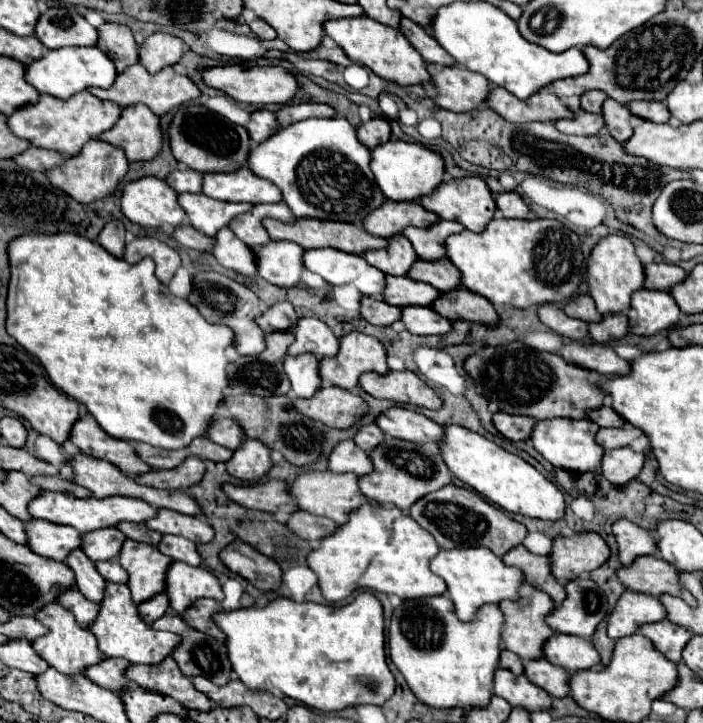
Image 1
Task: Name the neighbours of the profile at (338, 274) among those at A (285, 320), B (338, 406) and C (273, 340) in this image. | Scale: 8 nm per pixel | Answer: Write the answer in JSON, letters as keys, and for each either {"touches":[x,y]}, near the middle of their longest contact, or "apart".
{"A":"apart","B":"apart","C":"apart"}

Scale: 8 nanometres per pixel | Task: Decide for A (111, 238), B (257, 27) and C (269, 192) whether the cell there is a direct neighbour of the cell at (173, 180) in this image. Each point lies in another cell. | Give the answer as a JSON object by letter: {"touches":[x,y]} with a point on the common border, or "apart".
{"A":"apart","B":"apart","C":{"touches":[202,183]}}

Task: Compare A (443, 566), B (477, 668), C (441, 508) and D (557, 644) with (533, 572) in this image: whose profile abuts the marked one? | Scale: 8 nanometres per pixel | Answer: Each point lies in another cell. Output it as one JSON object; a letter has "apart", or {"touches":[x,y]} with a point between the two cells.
{"A":{"touches":[514,566]},"B":"apart","C":{"touches":[511,549]},"D":"apart"}

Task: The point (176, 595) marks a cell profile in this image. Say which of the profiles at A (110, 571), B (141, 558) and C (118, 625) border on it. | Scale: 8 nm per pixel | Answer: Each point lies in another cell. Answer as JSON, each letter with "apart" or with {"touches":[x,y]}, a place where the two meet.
{"A":"apart","B":{"touches":[164,575]},"C":"apart"}

